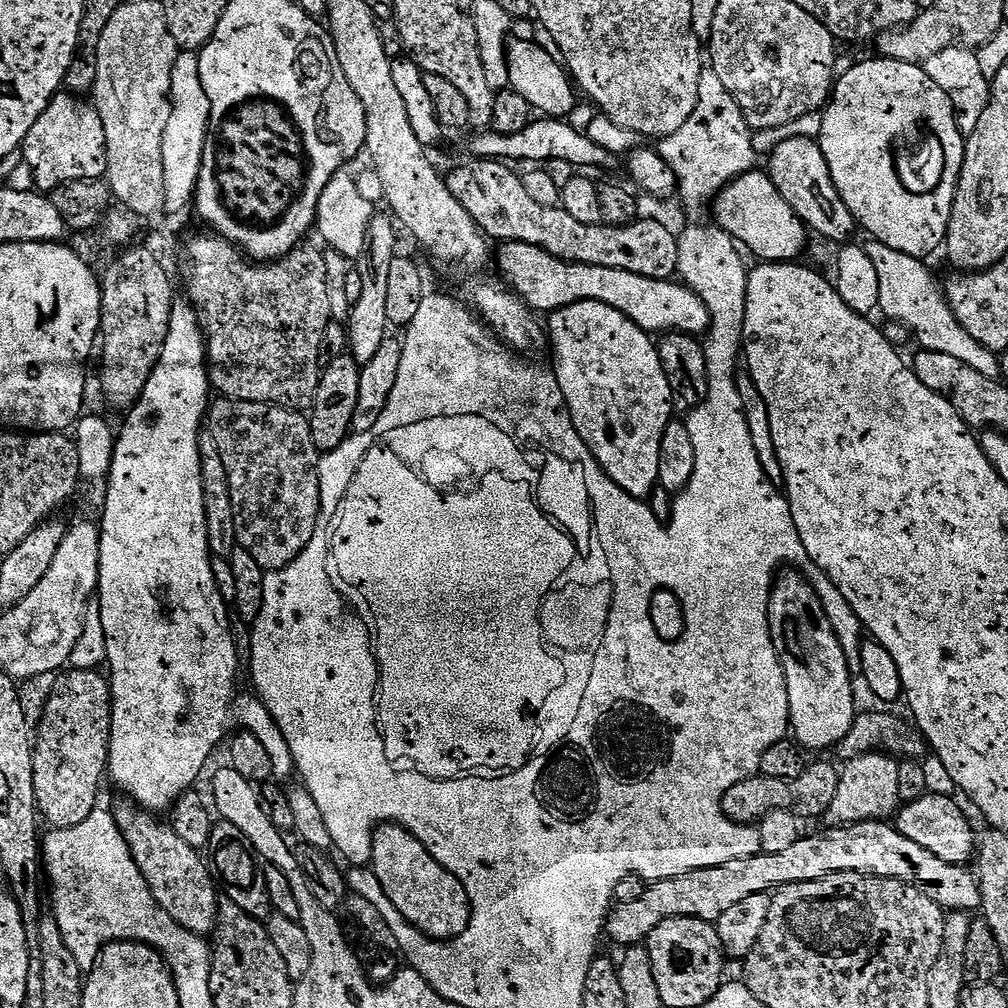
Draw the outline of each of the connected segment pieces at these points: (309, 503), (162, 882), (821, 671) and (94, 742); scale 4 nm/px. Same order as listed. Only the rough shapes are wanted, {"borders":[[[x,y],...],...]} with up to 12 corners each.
{"borders":[[[216,398],[236,541],[289,568],[322,521],[308,416]],[[124,802],[116,824],[153,898],[211,937],[222,903],[205,857]],[[792,570],[768,625],[795,743],[832,750],[858,715],[825,601]],[[57,675],[34,732],[34,798],[49,829],[101,803],[112,690]]]}

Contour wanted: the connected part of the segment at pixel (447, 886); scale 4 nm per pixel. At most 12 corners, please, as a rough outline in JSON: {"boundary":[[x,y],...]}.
{"boundary":[[402,825],[372,835],[393,910],[447,942],[467,930],[462,882]]}

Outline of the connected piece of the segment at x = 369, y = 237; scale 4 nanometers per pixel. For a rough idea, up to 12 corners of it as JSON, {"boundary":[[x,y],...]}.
{"boundary":[[373,215],[350,305],[348,352],[363,366],[386,339],[390,262],[398,255],[391,215]]}

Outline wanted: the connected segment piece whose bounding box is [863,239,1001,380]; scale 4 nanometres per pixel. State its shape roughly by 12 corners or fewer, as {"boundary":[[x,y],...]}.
{"boundary":[[869,239],[879,311],[923,351],[1001,379],[919,257]]}

